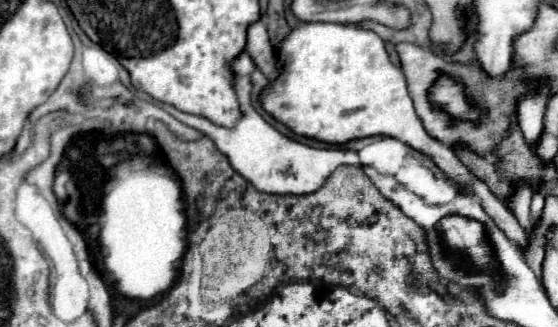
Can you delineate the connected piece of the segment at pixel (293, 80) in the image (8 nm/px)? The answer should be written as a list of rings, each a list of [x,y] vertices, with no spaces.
[[[302,22],[276,46],[278,78],[260,94],[262,108],[280,124],[298,136],[306,136],[324,144],[344,146],[352,140],[368,136],[392,136],[430,156],[436,166],[458,186],[464,186],[480,198],[486,214],[500,230],[518,246],[528,244],[528,236],[516,222],[512,212],[476,178],[442,142],[424,132],[406,90],[404,74],[388,58],[382,38],[358,24]]]

